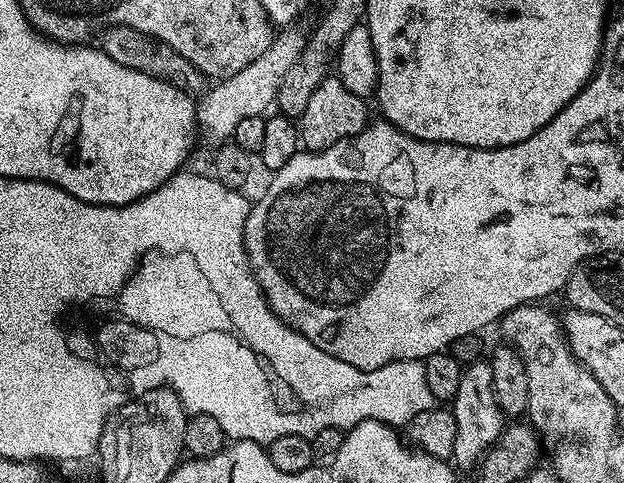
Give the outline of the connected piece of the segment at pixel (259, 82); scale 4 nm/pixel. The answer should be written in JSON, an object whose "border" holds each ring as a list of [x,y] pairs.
{"border":[[[294,27],[279,28],[268,51],[264,51],[260,59],[248,63],[244,71],[221,78],[209,86],[208,92],[201,96],[196,105],[196,129],[201,140],[203,137],[206,141],[214,141],[213,143],[229,142],[242,120],[261,117],[267,112],[265,109],[269,105],[271,107],[275,104],[281,80],[305,49],[307,34],[297,33],[296,30]]]}

